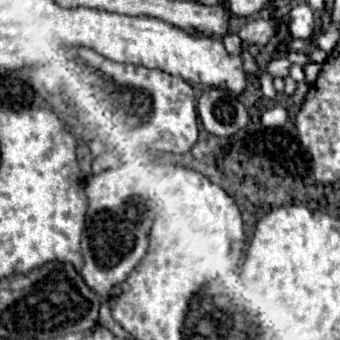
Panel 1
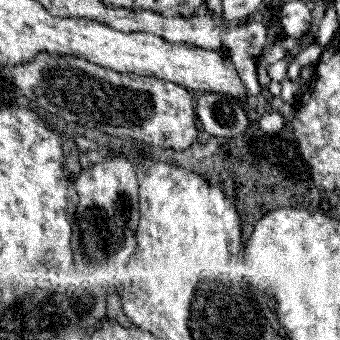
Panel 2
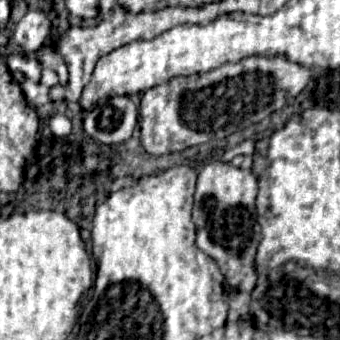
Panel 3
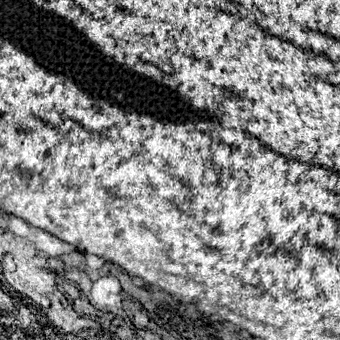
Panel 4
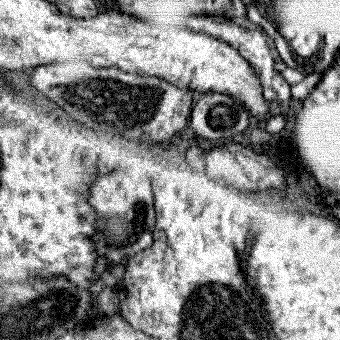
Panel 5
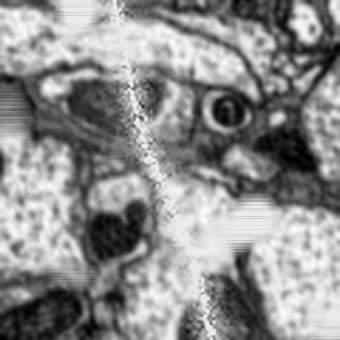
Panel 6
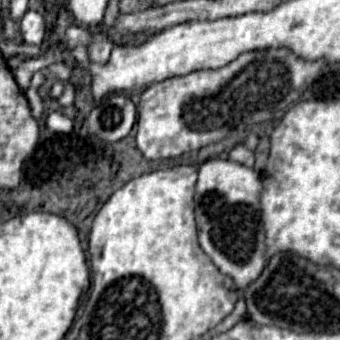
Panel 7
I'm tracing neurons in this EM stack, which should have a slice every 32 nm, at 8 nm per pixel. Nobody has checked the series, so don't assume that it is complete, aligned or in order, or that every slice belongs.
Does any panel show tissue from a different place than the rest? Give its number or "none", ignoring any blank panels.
4

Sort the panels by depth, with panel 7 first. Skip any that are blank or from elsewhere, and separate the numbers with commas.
7, 1, 2, 3, 6, 5

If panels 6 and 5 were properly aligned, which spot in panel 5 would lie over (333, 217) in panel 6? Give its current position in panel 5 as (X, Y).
(327, 226)

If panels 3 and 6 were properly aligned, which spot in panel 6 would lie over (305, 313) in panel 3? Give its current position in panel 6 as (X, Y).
(37, 321)

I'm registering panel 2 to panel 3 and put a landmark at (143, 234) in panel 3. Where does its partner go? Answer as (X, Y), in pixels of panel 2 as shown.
(187, 232)

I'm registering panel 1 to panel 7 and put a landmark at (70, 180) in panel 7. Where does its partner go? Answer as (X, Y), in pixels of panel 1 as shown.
(264, 174)

